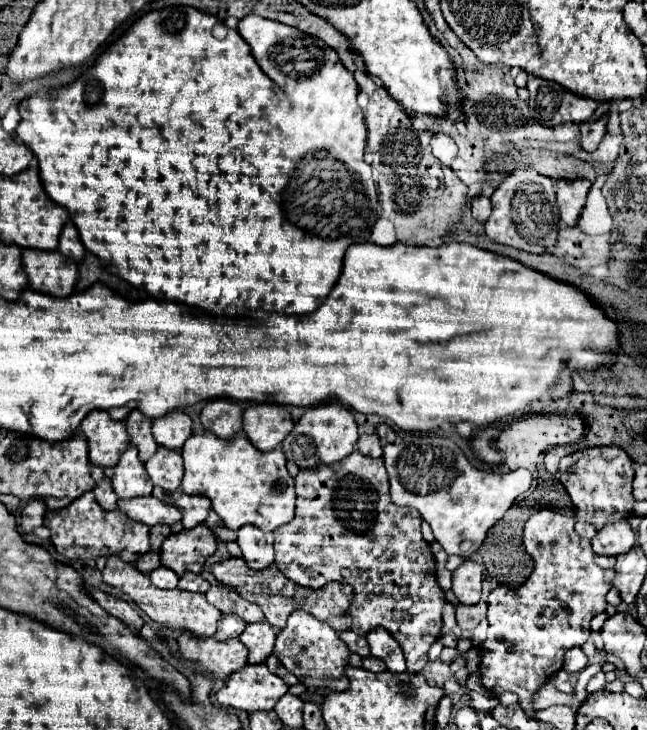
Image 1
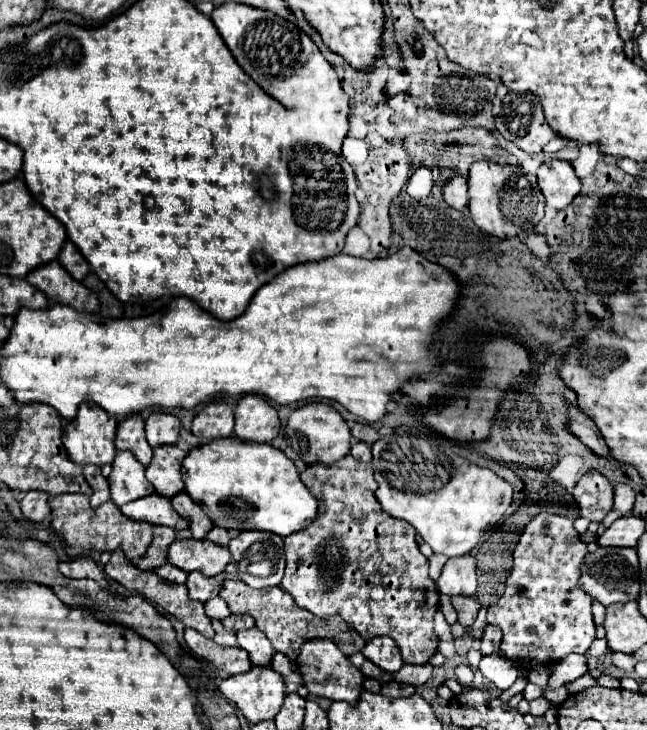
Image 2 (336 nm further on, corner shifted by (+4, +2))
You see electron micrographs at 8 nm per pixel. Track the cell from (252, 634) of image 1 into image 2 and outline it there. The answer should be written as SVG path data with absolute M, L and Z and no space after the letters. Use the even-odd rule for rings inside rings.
M249 628L249 630L239 630L237 632L237 642L243 650L249 652L251 664L255 666L269 666L271 658L273 658L273 646L269 642L269 638L259 632L257 628Z

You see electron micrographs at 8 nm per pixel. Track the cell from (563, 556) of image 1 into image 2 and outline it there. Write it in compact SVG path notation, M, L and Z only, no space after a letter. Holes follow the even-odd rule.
M541 512L523 530L515 552L513 570L497 604L489 606L487 622L503 630L501 652L517 666L553 664L567 654L585 654L595 640L591 596L579 586L587 544L573 528L573 520Z

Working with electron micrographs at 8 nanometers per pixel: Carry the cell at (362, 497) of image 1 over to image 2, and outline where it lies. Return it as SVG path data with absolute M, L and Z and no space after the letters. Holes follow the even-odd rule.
M345 456L331 466L309 464L305 472L301 472L301 482L317 498L319 508L307 530L299 530L299 534L285 538L287 566L281 588L295 598L297 606L307 608L317 616L339 614L365 640L375 636L391 636L397 642L405 664L427 664L439 644L439 638L433 632L433 616L439 608L437 584L429 578L429 562L419 550L415 528L409 522L383 514L383 508L375 496L377 482L373 480L373 466ZM375 584L387 590L383 602L375 602L371 598L369 590Z

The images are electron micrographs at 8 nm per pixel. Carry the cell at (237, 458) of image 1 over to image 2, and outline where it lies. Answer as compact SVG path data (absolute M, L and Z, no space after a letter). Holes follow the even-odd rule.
M223 438L195 446L183 458L181 478L185 492L203 508L215 526L267 530L285 538L307 528L317 514L317 500L299 480L293 462L271 444Z

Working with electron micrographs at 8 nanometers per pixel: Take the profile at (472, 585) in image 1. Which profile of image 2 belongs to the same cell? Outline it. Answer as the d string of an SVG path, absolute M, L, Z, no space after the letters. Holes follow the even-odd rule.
M467 554L447 560L437 580L437 590L439 594L447 594L447 596L473 596L477 590L475 558Z

